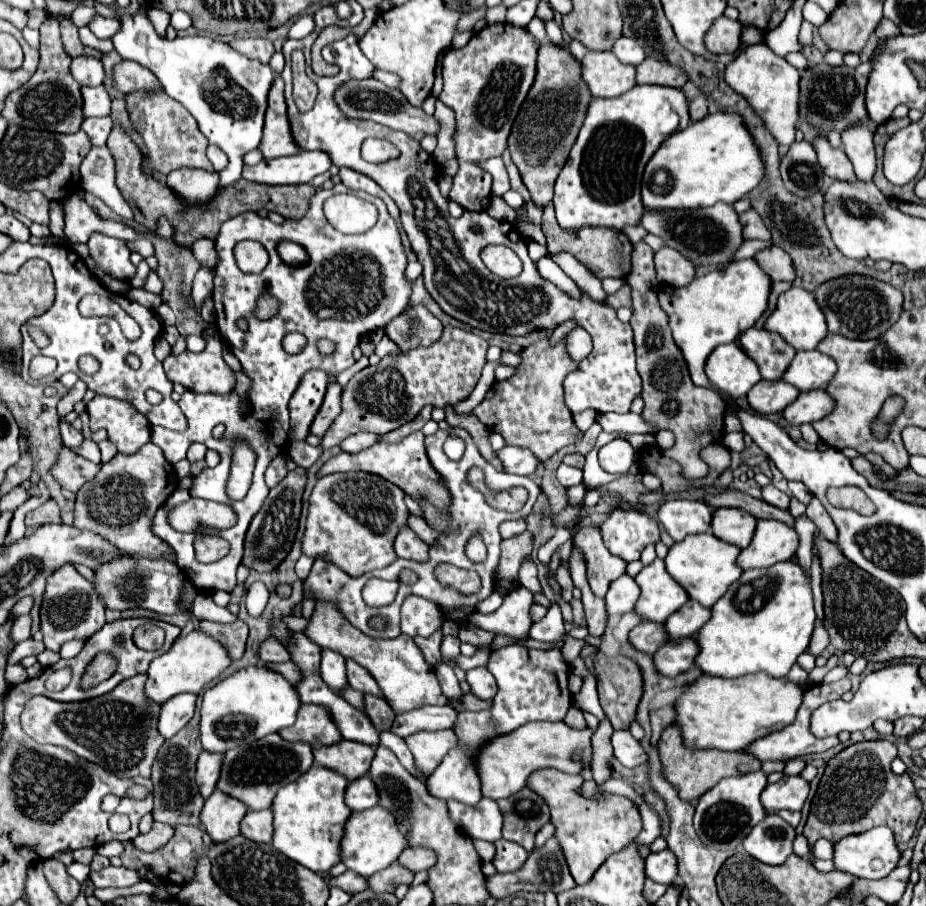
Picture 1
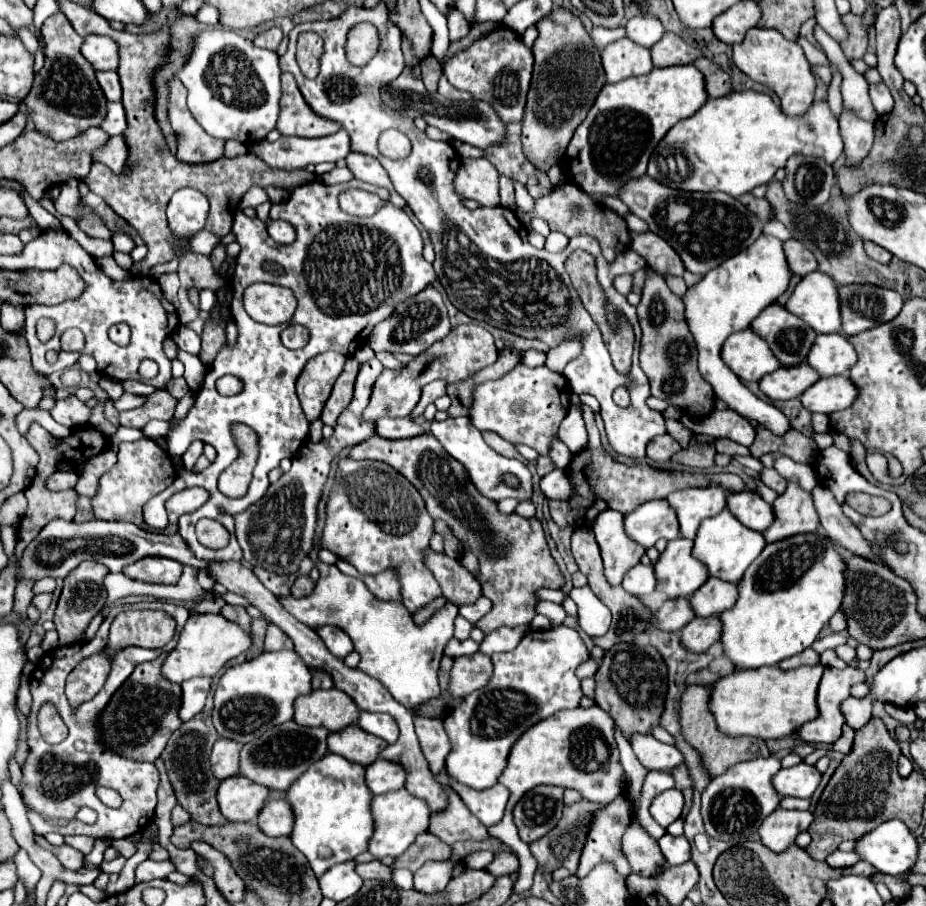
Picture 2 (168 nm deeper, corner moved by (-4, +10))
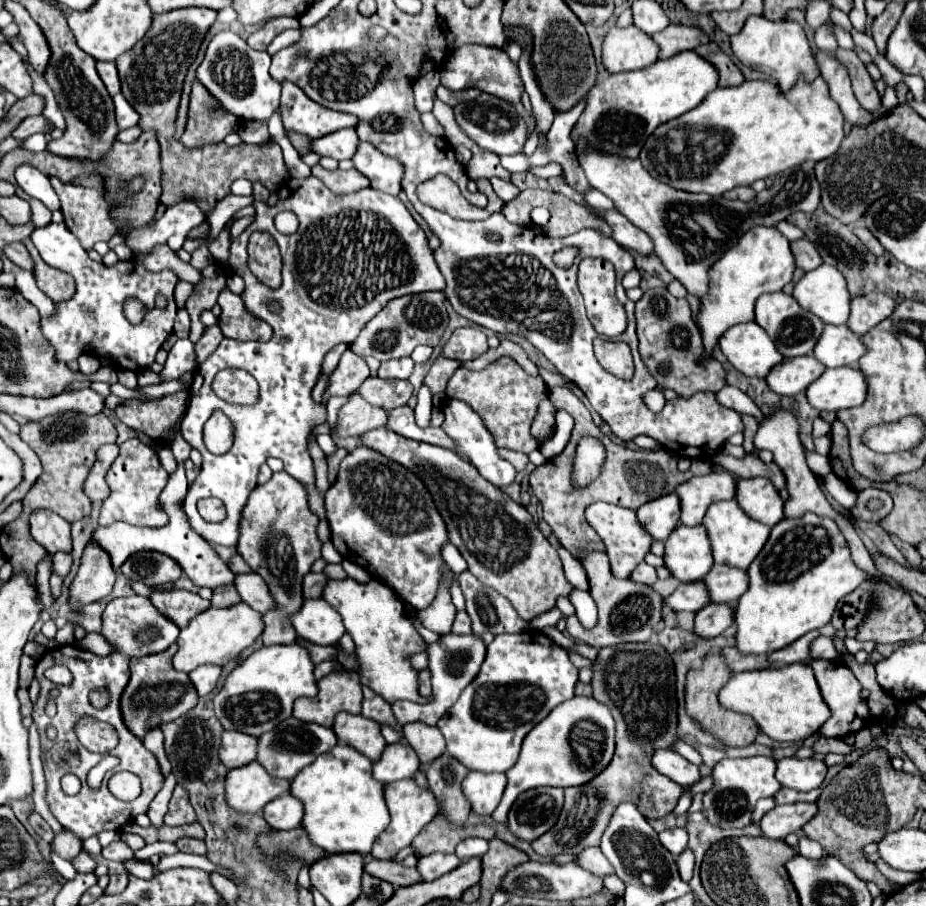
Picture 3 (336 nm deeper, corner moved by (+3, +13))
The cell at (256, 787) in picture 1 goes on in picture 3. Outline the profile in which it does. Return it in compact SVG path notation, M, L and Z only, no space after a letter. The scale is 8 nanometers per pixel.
M289 717L289 719L285 719L285 723L279 723L279 727L275 727L273 731L259 737L257 761L261 761L261 765L269 773L273 773L277 777L293 779L305 765L309 765L313 759L317 759L321 753L329 751L335 745L337 745L337 735L333 733L333 729Z

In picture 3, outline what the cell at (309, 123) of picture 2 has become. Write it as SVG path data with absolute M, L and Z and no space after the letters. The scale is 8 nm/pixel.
M285 81L281 93L281 115L287 131L305 133L311 139L325 137L345 127L355 127L357 117L349 113L337 113L311 101L297 85Z

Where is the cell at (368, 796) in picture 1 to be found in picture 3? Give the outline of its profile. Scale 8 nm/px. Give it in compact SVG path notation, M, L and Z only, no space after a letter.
M395 743L387 745L381 759L373 763L373 775L377 781L391 783L413 777L421 767L421 761L411 745Z

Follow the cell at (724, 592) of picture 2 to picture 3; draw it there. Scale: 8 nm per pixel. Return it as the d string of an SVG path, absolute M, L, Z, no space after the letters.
M715 565L703 581L709 589L711 601L725 601L725 603L735 603L749 587L747 571L729 565Z

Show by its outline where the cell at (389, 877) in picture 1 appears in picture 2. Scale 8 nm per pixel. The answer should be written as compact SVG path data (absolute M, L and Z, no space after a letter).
M424 832L416 838L416 842L400 856L394 860L392 870L396 868L408 868L416 872L424 862L428 860L446 860L450 856L450 846L440 842L436 836Z

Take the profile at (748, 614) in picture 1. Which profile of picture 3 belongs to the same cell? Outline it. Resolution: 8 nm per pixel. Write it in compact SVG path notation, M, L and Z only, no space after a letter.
M815 513L777 523L747 573L749 589L735 605L737 647L745 655L783 649L805 633L821 629L831 621L837 603L869 579L853 563L837 523Z

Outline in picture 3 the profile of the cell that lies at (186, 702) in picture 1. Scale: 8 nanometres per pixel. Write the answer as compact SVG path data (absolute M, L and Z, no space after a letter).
M207 663L207 665L201 665L197 667L195 671L189 673L193 685L197 687L199 695L205 697L207 693L211 693L219 681L219 675L221 675L221 667L219 665L213 665L213 663Z

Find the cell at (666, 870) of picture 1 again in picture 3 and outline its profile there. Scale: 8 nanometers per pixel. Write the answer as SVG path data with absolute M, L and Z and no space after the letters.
M679 827L665 829L665 831L659 833L659 841L663 843L665 849L669 849L677 857L687 847L687 831L685 829L679 829Z

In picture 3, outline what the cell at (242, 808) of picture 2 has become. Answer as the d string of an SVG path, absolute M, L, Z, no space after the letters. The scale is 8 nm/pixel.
M251 761L229 771L225 781L227 803L241 813L259 813L269 801L289 793L289 785L289 779L269 775L261 763Z

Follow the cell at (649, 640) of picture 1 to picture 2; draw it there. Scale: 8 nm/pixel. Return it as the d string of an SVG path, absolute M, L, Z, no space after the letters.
M678 598L678 600L666 600L664 606L652 614L652 618L658 622L660 630L678 632L694 618L694 614L688 606L688 600Z

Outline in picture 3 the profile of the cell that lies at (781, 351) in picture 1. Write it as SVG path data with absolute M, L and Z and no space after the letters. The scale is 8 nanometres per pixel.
M783 291L761 295L757 299L755 323L767 331L767 335L773 339L773 343L777 345L777 349L781 351L783 357L797 357L797 355L813 353L813 349L815 349L815 345L823 333L823 321L815 313L805 311L793 299L793 295L785 295Z

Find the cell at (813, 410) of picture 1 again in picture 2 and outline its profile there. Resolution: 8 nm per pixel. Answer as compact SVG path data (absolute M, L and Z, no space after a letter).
M842 374L820 378L800 396L800 402L808 412L832 414L836 410L848 408L856 400L856 394L856 386L850 382L848 376Z

